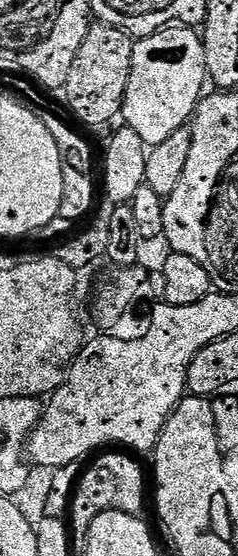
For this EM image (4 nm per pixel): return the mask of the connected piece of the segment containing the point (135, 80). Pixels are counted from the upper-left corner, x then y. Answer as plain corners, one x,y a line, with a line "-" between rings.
173,24
139,39
130,64
130,84
126,88
122,122
138,132
151,148
174,136
191,123
209,81
204,39
195,29

